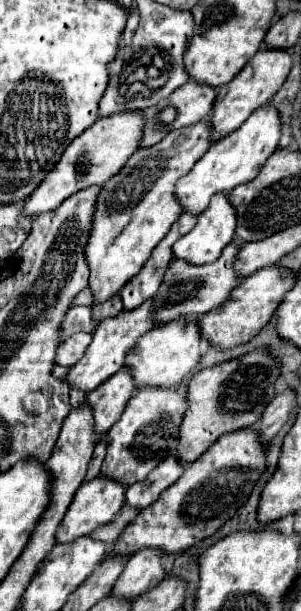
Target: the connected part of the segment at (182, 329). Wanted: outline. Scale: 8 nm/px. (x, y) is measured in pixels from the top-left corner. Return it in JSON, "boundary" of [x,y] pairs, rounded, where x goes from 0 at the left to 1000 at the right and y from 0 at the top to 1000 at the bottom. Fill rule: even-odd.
{"boundary":[[[588,522],[575,529],[535,529],[462,555],[455,571],[415,588],[415,597],[442,604],[455,633],[475,633],[475,630],[581,633],[601,627],[608,617],[621,617],[661,601],[661,591],[668,591],[661,561],[668,558],[674,558],[674,548],[661,542],[654,522],[635,522],[628,529],[621,522]]]}

